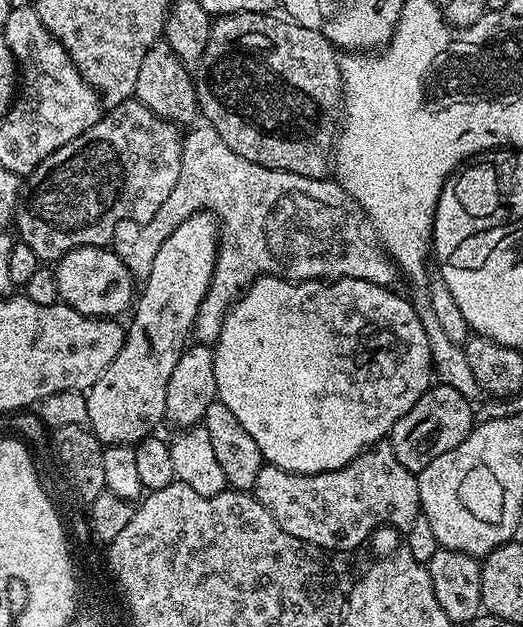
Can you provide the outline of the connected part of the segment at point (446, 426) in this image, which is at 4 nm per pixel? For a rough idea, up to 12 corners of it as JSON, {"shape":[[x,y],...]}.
{"shape":[[433,384],[394,423],[398,463],[418,475],[474,428],[473,402]]}

